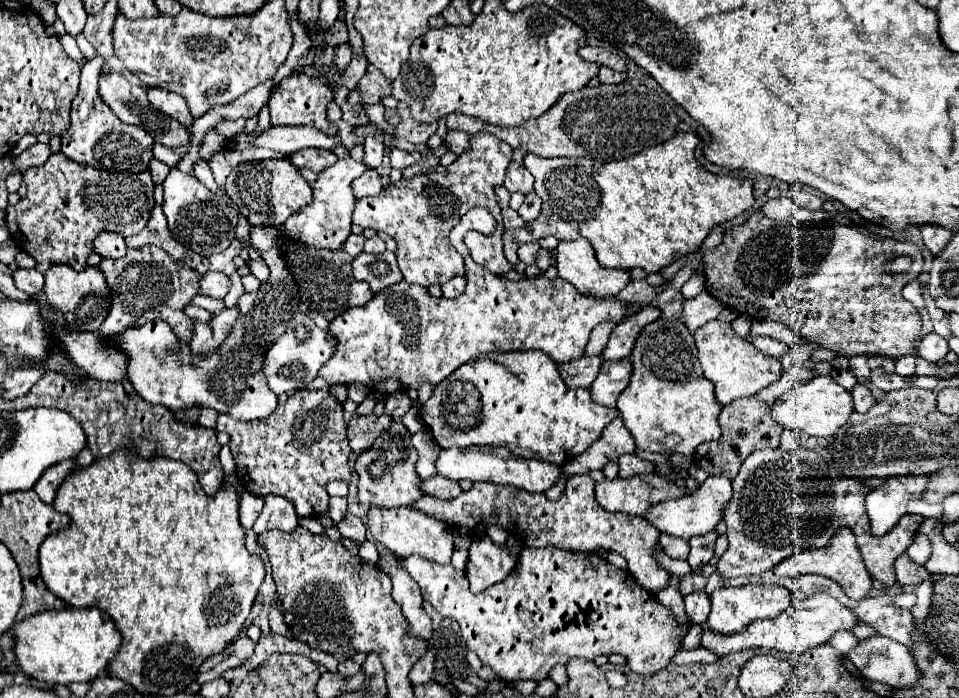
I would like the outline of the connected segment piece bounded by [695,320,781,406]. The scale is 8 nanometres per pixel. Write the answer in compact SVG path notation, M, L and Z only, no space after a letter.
M707 322L695 332L695 346L699 352L699 362L705 378L715 386L715 396L721 406L737 398L747 398L757 394L761 388L777 382L781 378L781 362L777 358L761 354L753 344L739 338L729 322Z

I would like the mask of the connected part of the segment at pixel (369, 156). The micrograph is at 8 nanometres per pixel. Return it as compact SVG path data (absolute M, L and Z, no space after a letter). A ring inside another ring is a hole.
M367 136L363 162L367 162L369 168L377 168L381 164L381 160L383 160L383 154L385 154L385 146L379 140L375 140L373 136Z

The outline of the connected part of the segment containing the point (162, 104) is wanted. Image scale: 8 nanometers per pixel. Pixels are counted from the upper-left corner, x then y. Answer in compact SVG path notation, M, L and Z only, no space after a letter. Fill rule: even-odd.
M149 88L147 94L149 94L149 102L157 110L165 112L167 116L171 116L171 118L175 118L175 120L179 120L183 124L193 122L193 116L191 116L191 112L187 108L187 102L185 102L185 98L181 94L175 94L175 92L169 92L169 90L163 90L163 88Z

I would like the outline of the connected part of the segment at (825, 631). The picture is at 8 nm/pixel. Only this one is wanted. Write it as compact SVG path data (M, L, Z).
M815 594L799 604L791 604L787 610L783 610L775 618L761 618L757 622L751 622L751 626L747 626L747 630L739 634L725 636L725 634L713 632L707 626L701 626L699 646L707 648L709 652L717 656L727 656L739 650L747 650L747 648L767 648L767 650L779 650L779 652L789 652L789 654L801 654L809 648L825 644L833 632L851 630L855 624L857 624L857 618L853 616L849 608L839 604L829 594Z

